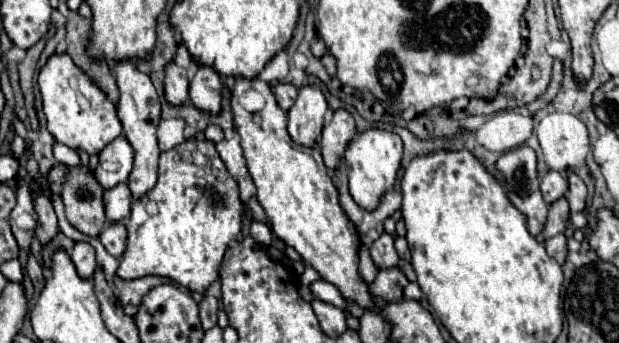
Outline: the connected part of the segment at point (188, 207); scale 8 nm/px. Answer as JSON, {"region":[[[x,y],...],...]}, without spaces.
{"region":[[[205,138],[185,140],[161,154],[155,188],[133,202],[127,250],[119,260],[117,276],[123,280],[165,276],[191,292],[205,294],[219,280],[223,254],[239,236],[243,214],[239,186],[227,172],[215,144]]]}

